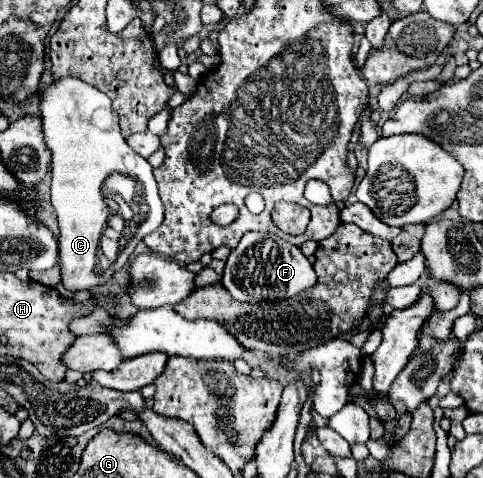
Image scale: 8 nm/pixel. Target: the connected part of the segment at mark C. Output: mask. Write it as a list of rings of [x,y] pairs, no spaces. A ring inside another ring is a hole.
[[[62,78],[56,84],[46,86],[40,96],[40,112],[42,112],[42,130],[48,148],[52,150],[52,206],[58,214],[60,224],[60,276],[62,284],[68,292],[78,290],[94,290],[106,284],[114,272],[124,268],[134,254],[136,244],[148,234],[154,232],[164,218],[164,206],[158,196],[158,186],[152,176],[152,166],[146,158],[134,152],[120,134],[118,114],[112,108],[110,98],[96,90],[90,84],[84,84],[78,78]],[[112,174],[128,176],[134,184],[130,192],[124,188],[114,188],[116,184],[108,184]]]

